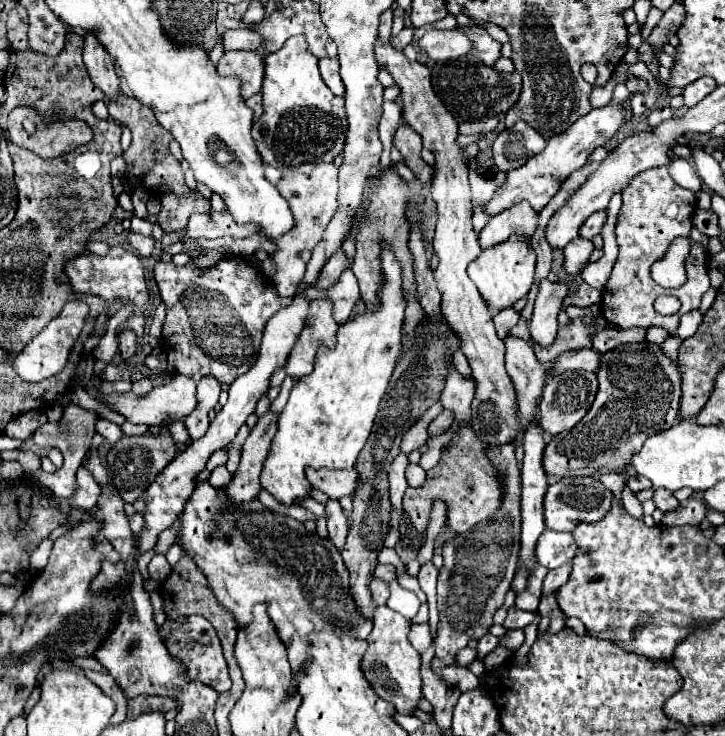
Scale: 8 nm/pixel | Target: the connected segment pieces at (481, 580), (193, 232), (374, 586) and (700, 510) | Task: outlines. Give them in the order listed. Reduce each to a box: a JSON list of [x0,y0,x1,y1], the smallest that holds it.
[[434,445,520,671],[188,211,258,239],[369,579,388,605],[662,499,708,527]]

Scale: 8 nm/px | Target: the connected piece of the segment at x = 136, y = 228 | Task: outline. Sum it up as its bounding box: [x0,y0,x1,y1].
[132,217,160,239]

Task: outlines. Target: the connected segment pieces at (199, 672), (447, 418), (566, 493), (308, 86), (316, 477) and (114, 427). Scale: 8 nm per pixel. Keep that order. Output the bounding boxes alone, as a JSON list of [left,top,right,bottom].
[[160,615,232,693],[428,409,454,437],[544,477,614,531],[252,35,346,173],[306,469,358,499],[96,419,122,443]]

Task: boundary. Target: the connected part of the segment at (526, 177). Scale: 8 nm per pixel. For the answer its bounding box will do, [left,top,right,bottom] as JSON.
[484,103,622,217]

